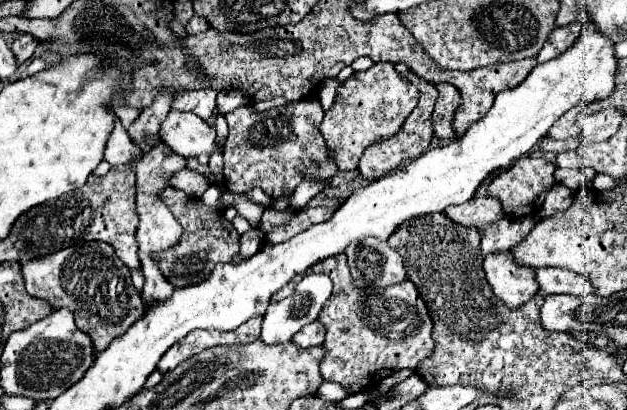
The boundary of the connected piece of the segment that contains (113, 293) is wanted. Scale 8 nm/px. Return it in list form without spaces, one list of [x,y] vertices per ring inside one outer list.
[[[85,242],[83,246],[63,248],[45,258],[23,264],[21,270],[25,288],[33,298],[43,298],[53,308],[65,306],[75,314],[77,328],[91,334],[95,354],[107,348],[107,344],[119,336],[119,332],[127,330],[131,322],[143,316],[143,302],[131,284],[129,268],[105,242]]]

